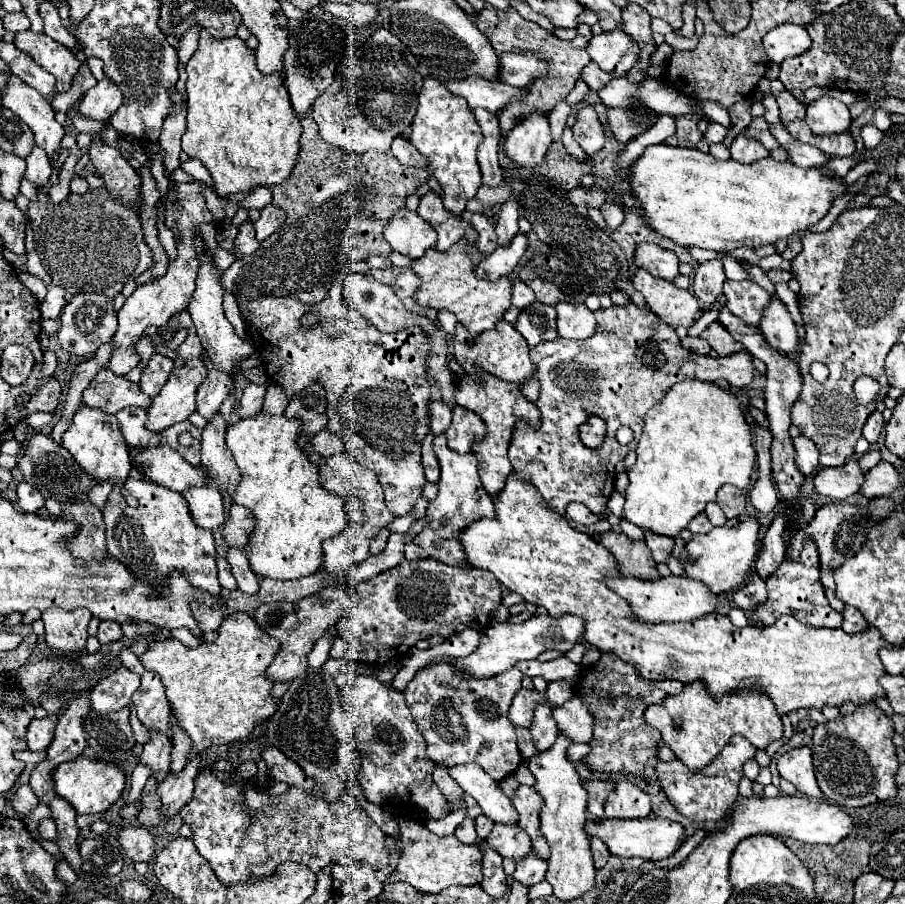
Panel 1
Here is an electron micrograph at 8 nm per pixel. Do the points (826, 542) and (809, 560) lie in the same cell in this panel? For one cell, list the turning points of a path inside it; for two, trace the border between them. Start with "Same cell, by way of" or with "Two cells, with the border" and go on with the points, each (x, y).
Two cells, with the border (806, 537), (811, 537), (819, 549), (820, 581), (825, 589), (827, 600), (837, 612), (842, 613)

